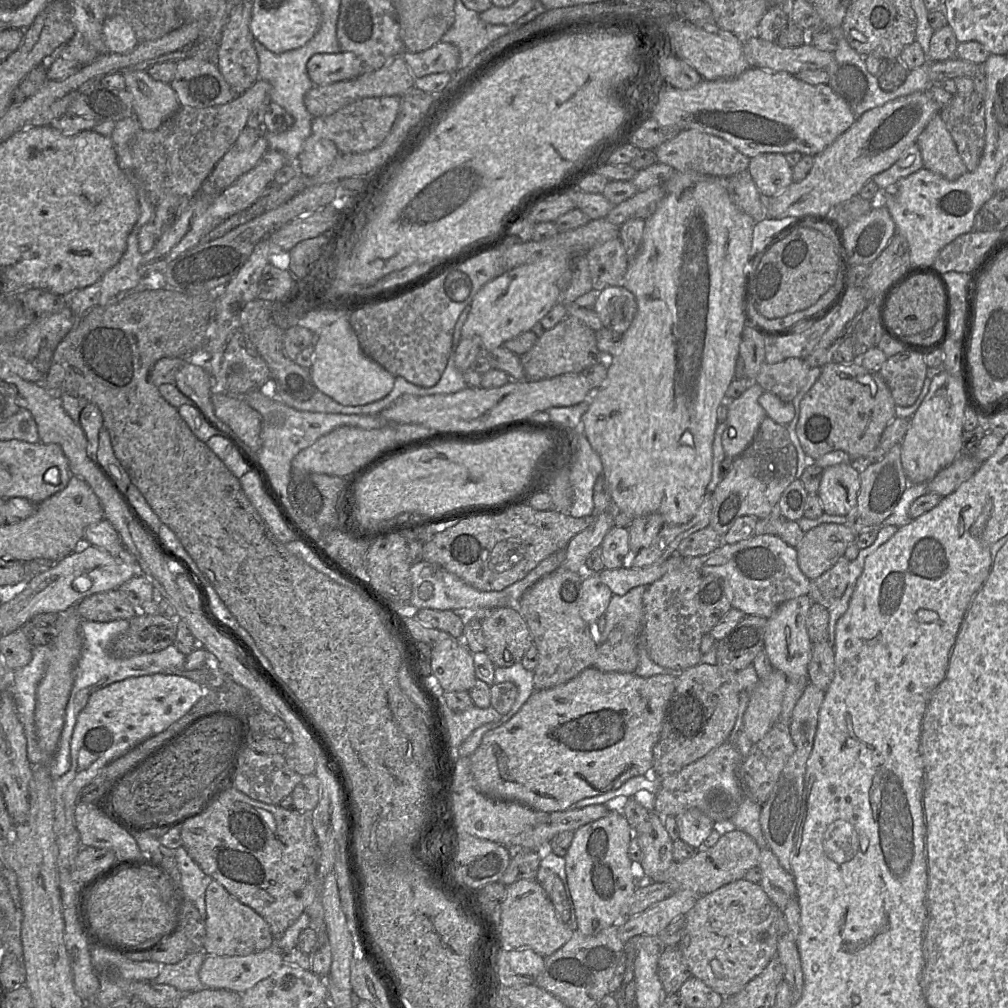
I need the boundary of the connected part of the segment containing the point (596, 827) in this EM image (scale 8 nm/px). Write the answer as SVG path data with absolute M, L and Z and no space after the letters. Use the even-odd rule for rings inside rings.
M621 812L581 826L574 831L572 843L565 855L565 871L568 893L576 918L576 929L585 936L617 925L621 910L633 895L638 883L631 872L632 861L628 848L634 831Z

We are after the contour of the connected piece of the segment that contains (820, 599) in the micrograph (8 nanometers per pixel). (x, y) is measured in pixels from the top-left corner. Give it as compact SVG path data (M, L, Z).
M842 556L831 568L818 578L811 580L809 597L829 609L844 594L849 579L850 561Z

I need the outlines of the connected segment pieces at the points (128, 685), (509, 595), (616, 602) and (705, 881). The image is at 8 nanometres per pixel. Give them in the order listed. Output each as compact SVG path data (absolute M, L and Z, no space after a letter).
M164 673L129 677L96 690L90 695L86 706L77 716L70 743L70 768L64 775L53 778L54 833L58 848L57 867L61 893L61 908L65 925L64 942L75 991L85 1004L91 1002L97 994L99 990L99 980L91 964L89 945L78 925L76 917L76 890L79 884L72 880L71 871L76 855L83 846L81 845L79 833L75 826L75 806L79 801L82 789L88 785L108 763L130 751L144 740L167 729L171 724L184 716L204 693L205 687L199 683L180 675Z
M561 549L543 560L534 568L525 578L512 584L502 591L482 592L460 579L455 574L448 572L444 568L422 560L411 565L411 596L409 603L418 609L452 610L463 613L466 620L469 617L477 617L482 620L482 614L488 613L493 609L500 607L517 608L523 594L535 585L543 577L558 570L566 558L565 549Z
M638 586L623 596L611 597L609 606L604 614L606 625L601 636L608 639L617 625L625 627L625 631L641 633L643 622L643 595L648 586Z
M733 829L722 834L718 842L708 849L698 849L694 856L682 862L674 862L666 871L657 874L651 879L646 879L654 882L668 882L676 886L677 890L689 890L696 896L701 897L709 894L720 887L743 879L746 872L759 865L761 849L756 841L747 833L739 829Z

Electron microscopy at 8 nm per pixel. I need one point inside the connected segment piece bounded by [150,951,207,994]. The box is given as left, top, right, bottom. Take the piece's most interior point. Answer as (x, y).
(184, 976)

